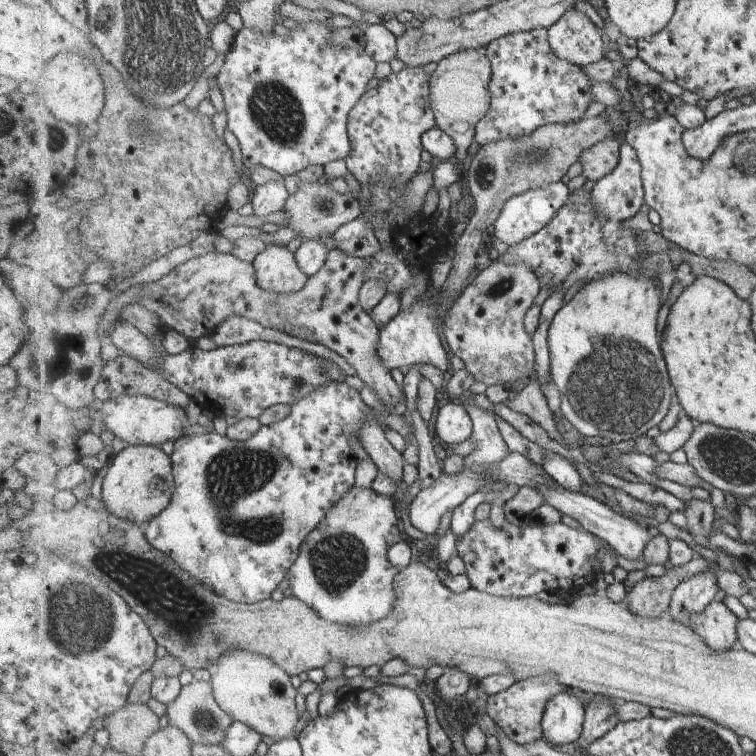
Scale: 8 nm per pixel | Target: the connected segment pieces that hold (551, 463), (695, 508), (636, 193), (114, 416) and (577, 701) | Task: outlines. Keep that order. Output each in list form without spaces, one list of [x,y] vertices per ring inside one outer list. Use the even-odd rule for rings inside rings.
[[[544,450],[545,460],[544,469],[561,486],[571,492],[581,494],[581,486],[585,485],[583,478],[579,476],[577,468],[571,464],[571,460],[553,452],[553,450]]]
[[[691,499],[684,510],[694,542],[703,547],[709,546],[709,534],[713,533],[715,507],[709,499]]]
[[[629,143],[621,145],[621,156],[617,168],[595,182],[591,191],[592,199],[597,204],[597,212],[605,216],[605,220],[623,220],[635,216],[646,204],[646,194],[642,178],[642,164],[637,151]]]
[[[123,395],[117,400],[102,402],[99,407],[103,410],[107,430],[114,433],[117,438],[128,442],[129,445],[161,446],[163,442],[186,437],[182,427],[192,424],[185,408],[145,395]]]
[[[566,687],[565,692],[549,700],[542,726],[544,737],[550,743],[565,746],[574,742],[578,745],[584,731],[588,697],[584,695],[584,698],[579,698],[577,694],[578,689]]]

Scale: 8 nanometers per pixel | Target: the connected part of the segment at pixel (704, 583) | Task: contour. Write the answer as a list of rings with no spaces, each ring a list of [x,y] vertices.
[[[714,570],[701,572],[677,585],[668,611],[671,618],[681,624],[691,624],[691,616],[703,612],[715,600],[721,586]]]

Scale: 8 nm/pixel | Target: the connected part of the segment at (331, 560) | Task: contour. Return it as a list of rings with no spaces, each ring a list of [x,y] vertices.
[[[354,486],[329,510],[323,522],[302,544],[297,562],[290,568],[289,586],[293,596],[301,599],[313,612],[341,624],[373,624],[387,618],[395,604],[394,581],[401,569],[389,558],[389,550],[405,537],[400,526],[399,507],[393,496],[375,493],[371,488]]]

